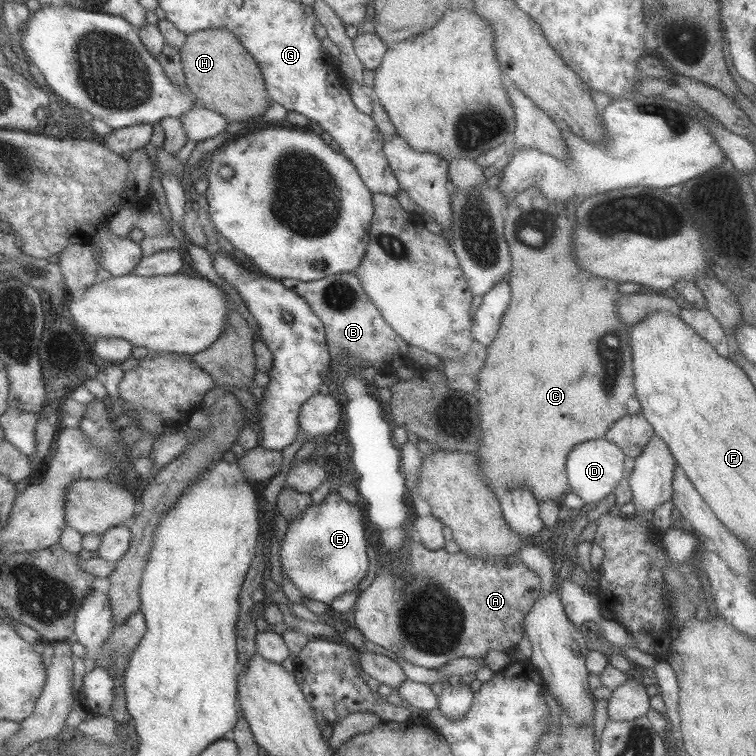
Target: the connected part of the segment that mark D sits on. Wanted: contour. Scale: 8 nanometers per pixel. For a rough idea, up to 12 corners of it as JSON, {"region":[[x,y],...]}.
{"region":[[604,438],[576,444],[565,461],[585,504],[624,477],[622,450]]}

